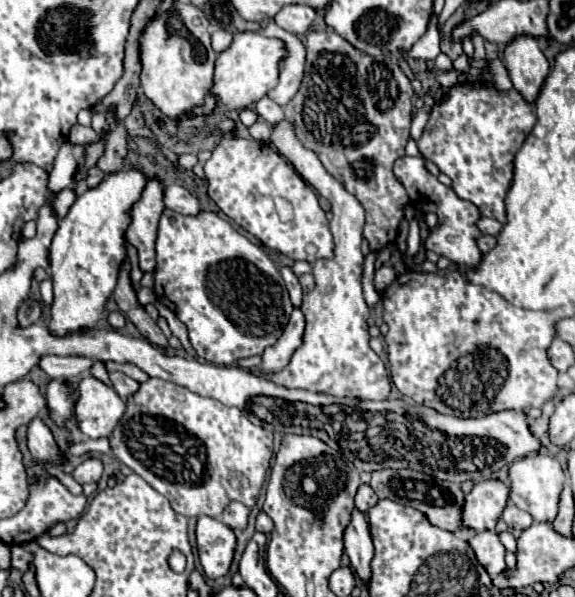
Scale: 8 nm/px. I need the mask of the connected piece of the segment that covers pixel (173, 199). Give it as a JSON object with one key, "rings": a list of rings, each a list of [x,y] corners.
{"rings":[[[165,185],[163,203],[167,209],[181,215],[197,215],[201,211],[199,201],[181,185]]]}

